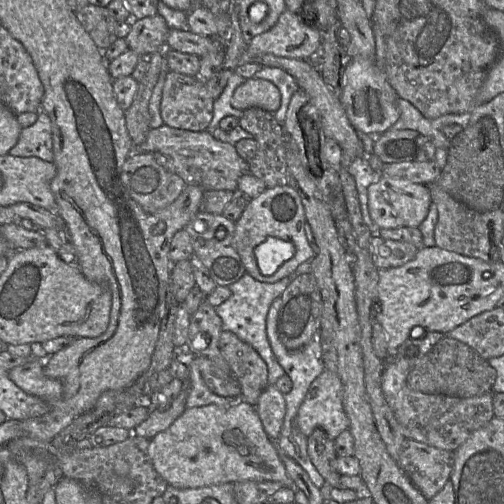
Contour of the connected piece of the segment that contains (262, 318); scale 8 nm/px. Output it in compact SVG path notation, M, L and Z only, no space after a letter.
M246 272L238 281L228 286L231 291L230 297L214 307L222 320L222 330L234 333L240 340L251 345L264 360L268 368L269 385L274 385L286 372L271 349L266 332L266 318L271 303L281 296L293 278L289 276L277 282L267 283L256 280Z

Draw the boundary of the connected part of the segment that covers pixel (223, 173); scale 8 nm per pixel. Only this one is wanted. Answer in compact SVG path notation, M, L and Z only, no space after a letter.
M163 124L150 129L145 140L134 148L154 156L167 171L178 175L187 185L206 190L238 191L238 179L248 172L248 163L239 156L234 144L222 142L208 131L190 131Z

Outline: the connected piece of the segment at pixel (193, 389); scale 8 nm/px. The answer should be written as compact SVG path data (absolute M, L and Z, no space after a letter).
M192 357L186 359L190 371L190 390L186 399L186 408L194 408L216 404L222 407L230 407L241 398L222 397L214 394L205 384L198 365Z

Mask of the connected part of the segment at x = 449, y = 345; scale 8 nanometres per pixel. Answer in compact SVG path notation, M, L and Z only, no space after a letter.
M445 334L411 369L407 386L426 394L469 398L492 391L496 376L496 370L474 349Z

